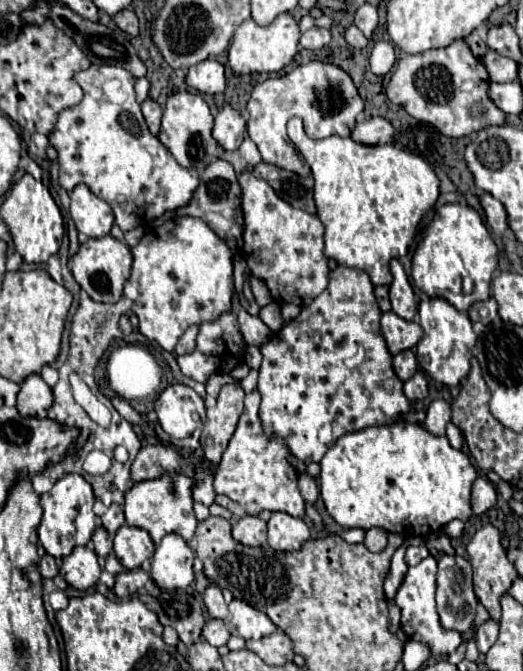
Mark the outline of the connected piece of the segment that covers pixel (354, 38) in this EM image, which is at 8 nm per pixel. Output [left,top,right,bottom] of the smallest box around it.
[345,25,367,51]

